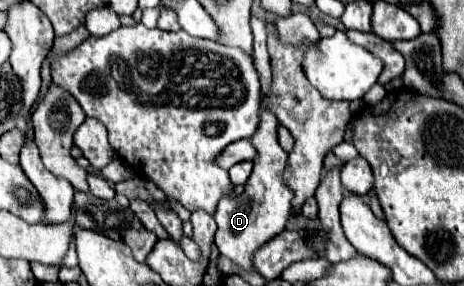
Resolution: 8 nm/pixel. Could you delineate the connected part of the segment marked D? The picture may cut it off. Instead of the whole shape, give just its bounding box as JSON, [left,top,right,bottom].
[215,16,293,270]

